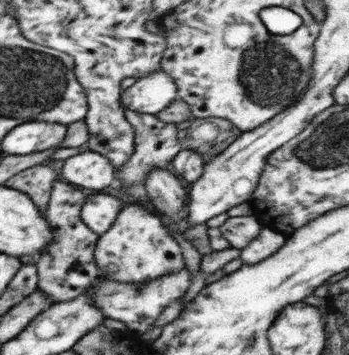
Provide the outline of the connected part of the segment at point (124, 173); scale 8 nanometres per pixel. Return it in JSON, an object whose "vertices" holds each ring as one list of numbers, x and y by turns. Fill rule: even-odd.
{"vertices":[[129,108,125,109,125,117,135,128,135,150,133,156,128,157,127,163,115,170,114,183,120,190,124,190,124,194,136,182,145,184,147,174,153,168,166,168,174,160,174,157,182,151,182,142,178,139,177,123,158,121,155,114,142,114]]}

